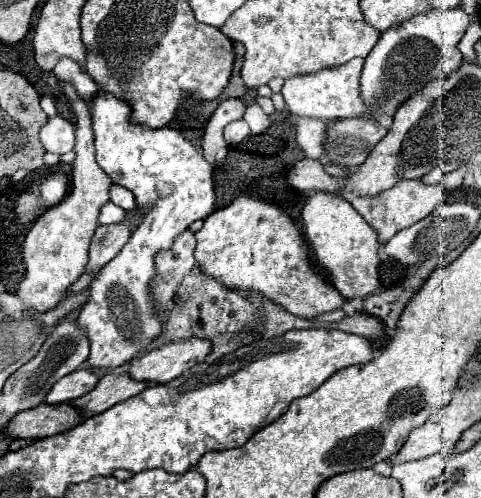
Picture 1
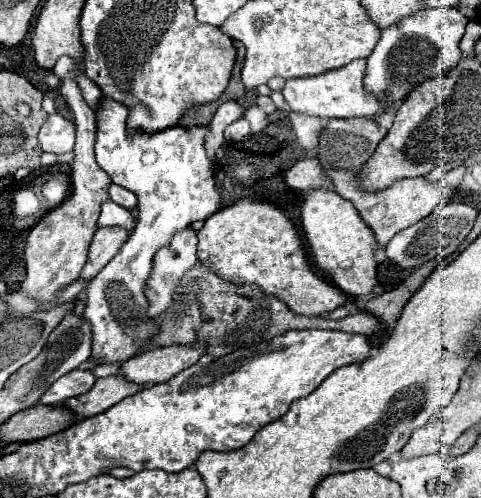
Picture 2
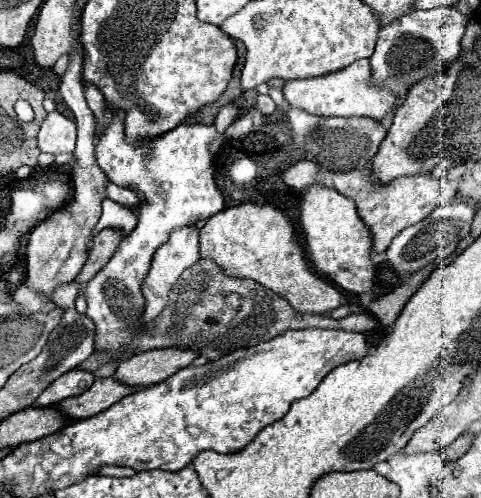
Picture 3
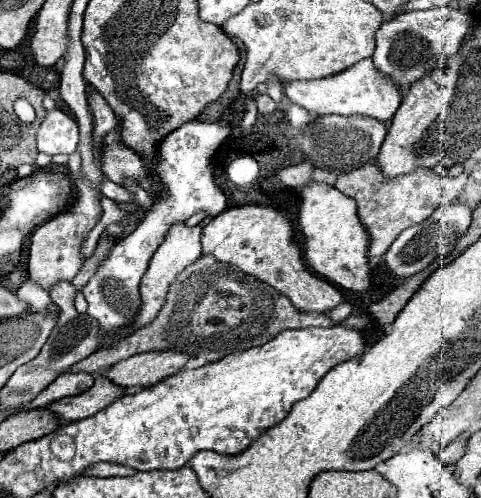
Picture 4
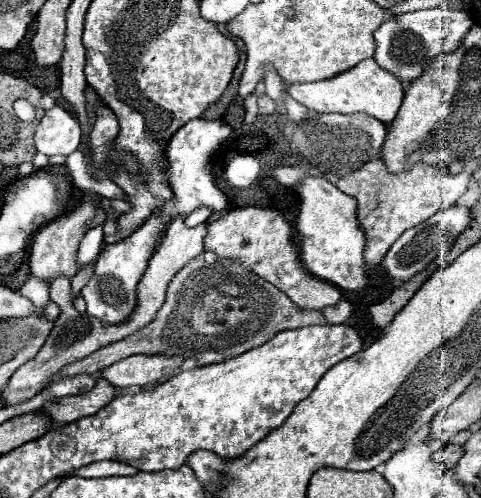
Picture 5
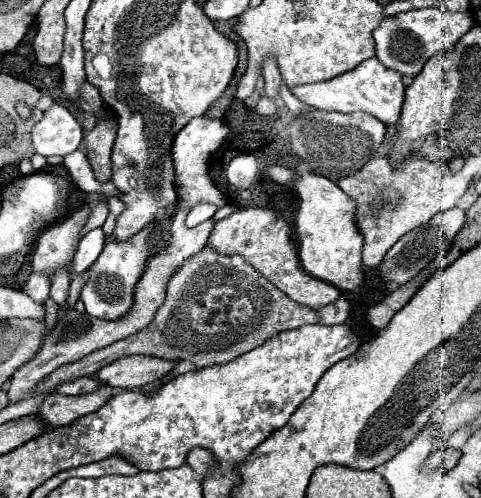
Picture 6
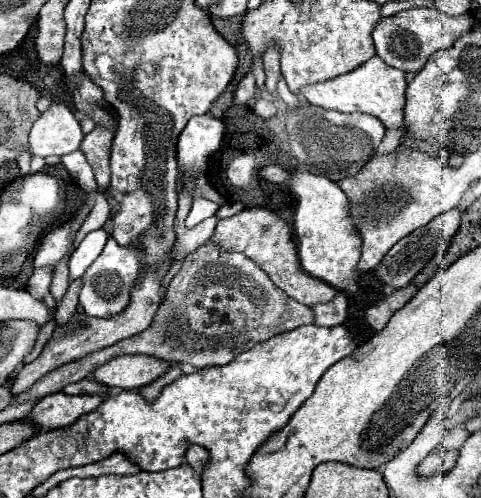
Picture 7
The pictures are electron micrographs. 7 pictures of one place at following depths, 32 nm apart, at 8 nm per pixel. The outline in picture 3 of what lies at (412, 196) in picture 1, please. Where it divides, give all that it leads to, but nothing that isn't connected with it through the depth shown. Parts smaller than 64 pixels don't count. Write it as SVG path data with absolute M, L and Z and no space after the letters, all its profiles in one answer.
M368 168L350 170L350 172L338 172L334 176L334 188L340 194L344 194L344 196L348 196L348 198L352 198L356 202L362 222L372 232L372 240L374 240L372 254L384 252L400 230L404 230L408 226L428 218L434 208L450 204L454 200L454 196L458 194L460 184L462 184L462 180L450 182L446 178L442 178L442 180L434 178L432 172L420 172L420 174L414 174L414 176L402 176L402 178L392 180L390 184L376 184L372 180L372 174L370 174Z

